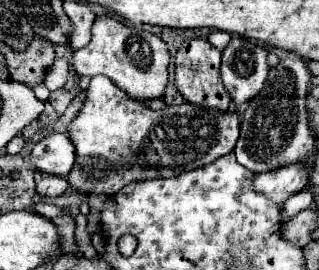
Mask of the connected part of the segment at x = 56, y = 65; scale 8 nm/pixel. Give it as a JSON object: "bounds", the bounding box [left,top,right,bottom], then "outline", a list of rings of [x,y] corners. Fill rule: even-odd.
{"bounds":[44,57,70,91],"outline":[[[68,57],[56,59],[52,63],[52,67],[48,69],[48,75],[44,79],[44,83],[46,83],[46,87],[50,87],[50,91],[56,91],[56,89],[64,87],[64,83],[68,79],[68,67],[70,67],[70,59]]]}

